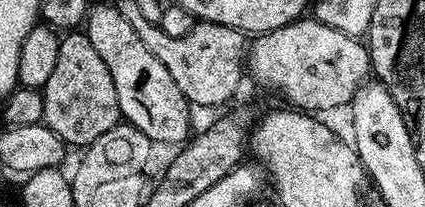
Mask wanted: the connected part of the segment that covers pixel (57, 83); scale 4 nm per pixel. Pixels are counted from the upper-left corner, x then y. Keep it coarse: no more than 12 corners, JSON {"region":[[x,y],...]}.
{"region":[[81,30],[61,36],[41,120],[88,146],[123,120]]}

